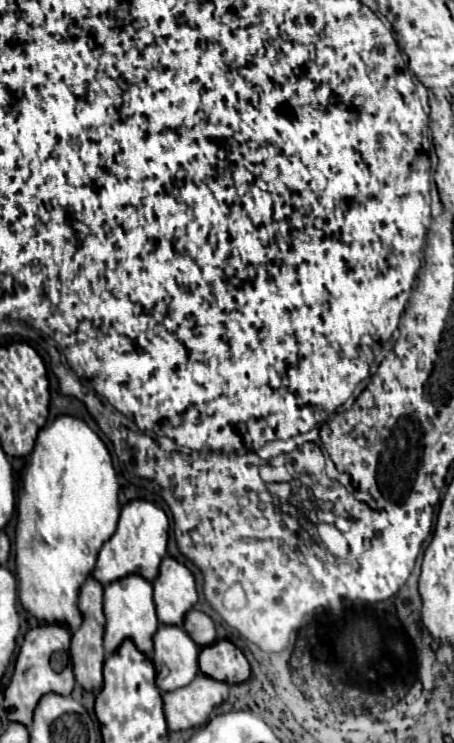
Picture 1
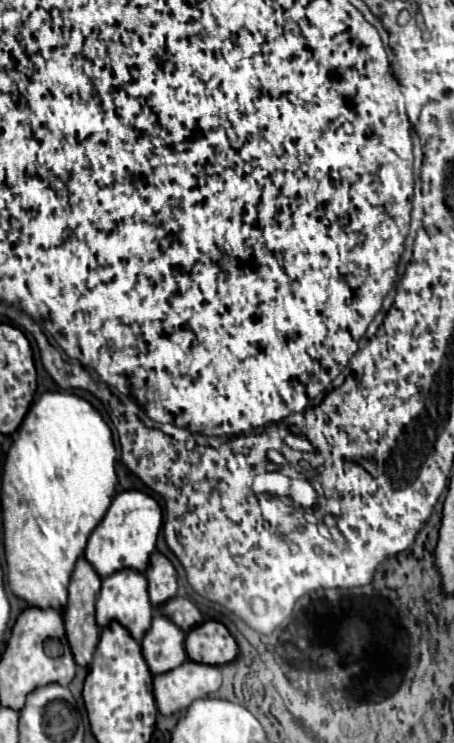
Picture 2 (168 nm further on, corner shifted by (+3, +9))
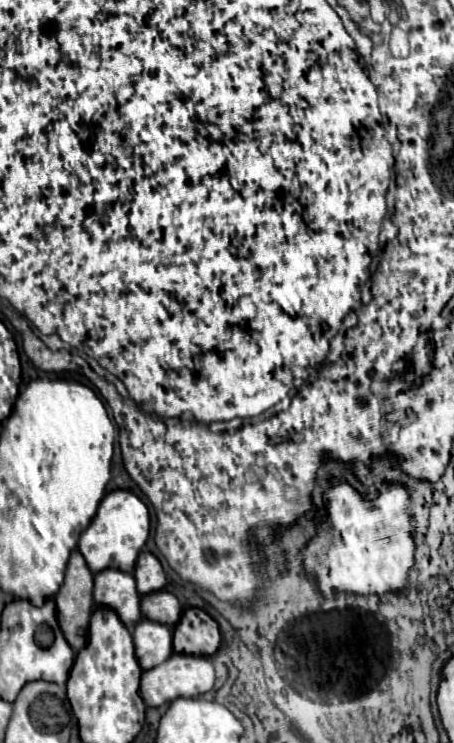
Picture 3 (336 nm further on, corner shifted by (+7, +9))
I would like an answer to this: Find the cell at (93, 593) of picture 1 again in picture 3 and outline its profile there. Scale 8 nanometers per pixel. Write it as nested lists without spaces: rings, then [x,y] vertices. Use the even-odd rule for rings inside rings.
[[[74,549],[66,567],[66,579],[54,597],[60,629],[74,651],[80,651],[88,639],[88,623],[94,609],[92,579],[82,553]]]

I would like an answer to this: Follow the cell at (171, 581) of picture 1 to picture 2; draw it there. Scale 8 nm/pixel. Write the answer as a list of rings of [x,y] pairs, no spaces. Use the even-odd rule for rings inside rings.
[[[154,551],[150,555],[146,579],[148,579],[148,593],[150,593],[150,579],[152,579],[152,605],[156,609],[176,595],[176,589],[178,589],[176,569],[170,563],[170,559],[164,557],[160,551]]]

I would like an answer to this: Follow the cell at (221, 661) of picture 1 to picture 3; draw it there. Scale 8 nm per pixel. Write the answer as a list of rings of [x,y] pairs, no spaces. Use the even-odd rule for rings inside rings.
[[[190,607],[182,611],[174,627],[174,651],[186,655],[212,655],[220,647],[222,637],[218,623],[202,609]]]

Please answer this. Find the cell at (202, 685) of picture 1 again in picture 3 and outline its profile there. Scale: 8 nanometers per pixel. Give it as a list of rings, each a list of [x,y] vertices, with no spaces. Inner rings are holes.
[[[178,655],[170,657],[170,661],[164,661],[162,665],[156,665],[154,669],[148,669],[142,673],[140,679],[140,695],[148,707],[160,707],[164,703],[170,703],[178,697],[196,697],[202,693],[208,693],[214,687],[214,667],[206,657],[194,657],[194,655]]]

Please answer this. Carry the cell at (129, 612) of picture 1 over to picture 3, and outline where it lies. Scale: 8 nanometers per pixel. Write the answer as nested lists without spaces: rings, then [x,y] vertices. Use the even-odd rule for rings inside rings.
[[[104,569],[94,575],[94,603],[114,609],[126,627],[140,621],[140,595],[130,573]]]

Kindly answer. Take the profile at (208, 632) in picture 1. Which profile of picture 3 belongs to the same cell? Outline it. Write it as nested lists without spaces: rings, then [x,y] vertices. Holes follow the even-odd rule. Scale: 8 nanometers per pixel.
[[[164,589],[162,593],[150,593],[150,597],[142,597],[142,617],[150,621],[158,621],[172,627],[178,623],[180,613],[182,607],[178,599]]]

